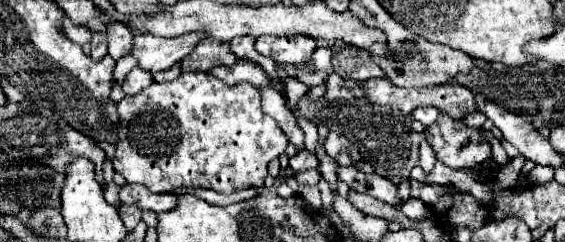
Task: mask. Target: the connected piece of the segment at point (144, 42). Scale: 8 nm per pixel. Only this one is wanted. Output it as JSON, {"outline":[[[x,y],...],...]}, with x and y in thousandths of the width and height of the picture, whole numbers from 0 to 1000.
{"outline":[[[358,128],[327,136],[306,161],[257,136],[257,145],[239,153],[235,227],[246,244],[246,277],[267,302],[292,293],[313,252],[320,252],[331,219],[340,219],[363,157],[363,136]]]}

